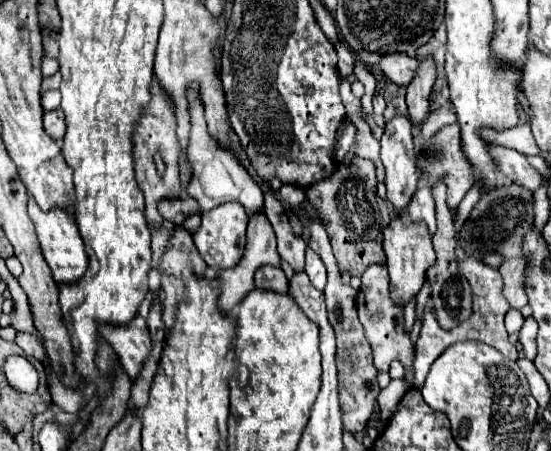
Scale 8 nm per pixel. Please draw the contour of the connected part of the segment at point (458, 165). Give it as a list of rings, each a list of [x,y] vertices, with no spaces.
[[[458,123],[454,125],[446,125],[442,127],[438,133],[434,133],[428,141],[428,149],[430,151],[420,151],[418,153],[418,161],[416,161],[416,167],[422,175],[426,175],[428,179],[428,187],[434,187],[436,181],[444,181],[446,187],[448,187],[448,207],[456,213],[458,211],[458,205],[460,201],[464,199],[466,191],[474,185],[476,181],[476,175],[474,175],[474,169],[470,165],[470,161],[466,159],[464,151],[462,151],[462,141],[460,141],[460,127]]]

